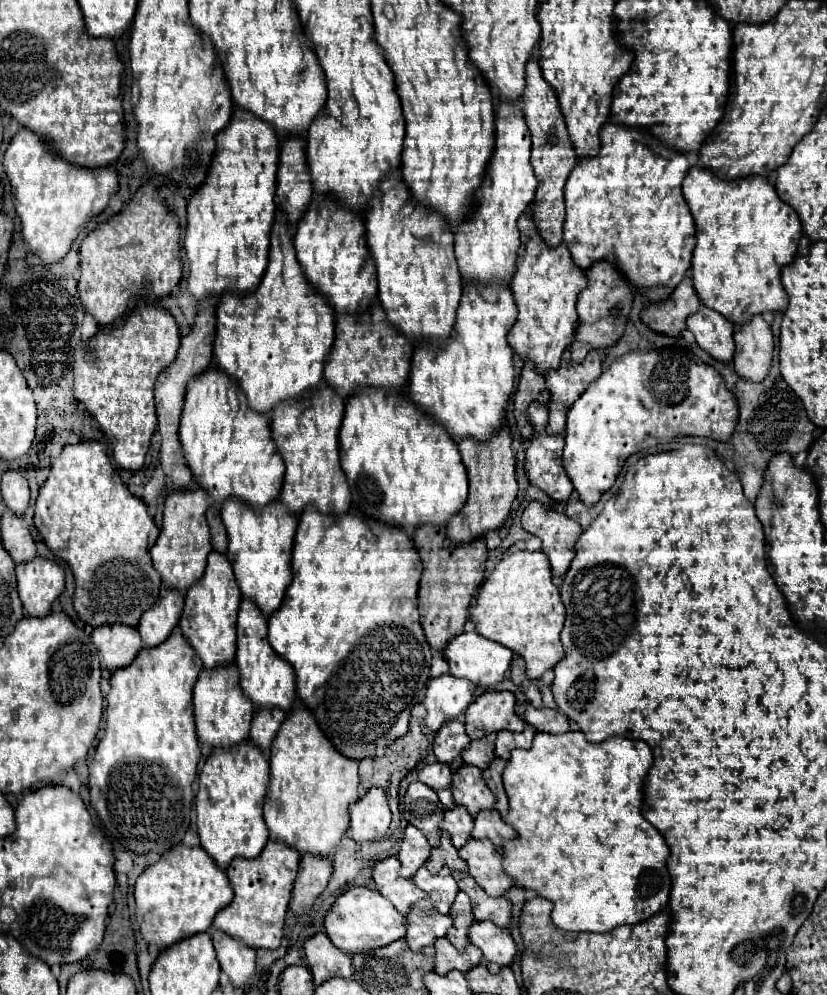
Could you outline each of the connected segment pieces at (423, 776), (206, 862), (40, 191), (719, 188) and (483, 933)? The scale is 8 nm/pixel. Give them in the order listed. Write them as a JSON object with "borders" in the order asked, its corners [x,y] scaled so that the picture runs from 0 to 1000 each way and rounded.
{"borders":[[[[534,766],[515,768],[505,776],[505,784],[513,786],[515,790],[520,790],[530,798],[537,812],[551,810],[547,804],[547,776],[544,776],[542,768],[534,768]]],[[[218,848],[208,854],[203,854],[203,858],[198,858],[189,868],[179,870],[167,880],[162,901],[164,901],[164,925],[167,925],[174,945],[179,949],[186,947],[193,955],[198,955],[220,943],[227,943],[239,937],[249,937],[254,933],[259,921],[264,919],[264,915],[276,911],[276,907],[281,907],[283,894],[276,886],[273,876],[259,866],[259,862],[244,850]]],[[[24,129],[15,139],[5,157],[5,169],[19,199],[19,213],[27,221],[27,239],[58,265],[82,255],[89,239],[131,207],[133,197],[143,191],[143,173],[138,169],[87,167],[34,129]]],[[[844,167],[834,169],[825,193],[842,225],[844,243],[837,259],[837,283],[849,306],[871,314],[890,328],[907,324],[914,316],[948,314],[953,310],[953,295],[943,285],[943,273],[948,267],[960,263],[970,239],[970,225],[960,209],[941,199],[936,187],[926,179],[907,177],[895,181],[871,181],[859,171]]],[[[590,925],[571,927],[571,931],[566,933],[566,943],[583,955],[585,969],[593,977],[605,975],[607,971],[617,971],[624,961],[624,949],[619,941],[609,933],[602,933]]]]}

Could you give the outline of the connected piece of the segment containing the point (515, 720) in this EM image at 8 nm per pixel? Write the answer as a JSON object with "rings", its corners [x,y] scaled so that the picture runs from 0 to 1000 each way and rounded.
{"rings":[[[585,695],[578,699],[561,716],[561,728],[563,738],[571,744],[585,742],[593,736],[617,734],[617,736],[631,736],[636,732],[636,726],[624,720],[624,702],[619,695]]]}

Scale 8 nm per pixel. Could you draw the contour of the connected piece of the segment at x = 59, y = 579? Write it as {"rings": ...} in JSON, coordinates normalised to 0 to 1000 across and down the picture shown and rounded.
{"rings":[[[44,559],[39,565],[19,569],[22,597],[34,619],[56,619],[63,605],[77,593],[77,571],[58,561]]]}

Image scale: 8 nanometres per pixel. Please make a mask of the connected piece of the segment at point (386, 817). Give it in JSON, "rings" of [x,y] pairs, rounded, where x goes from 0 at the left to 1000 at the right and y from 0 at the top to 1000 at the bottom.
{"rings":[[[447,792],[426,812],[423,812],[423,834],[426,842],[438,846],[467,842],[472,830],[472,812],[462,792]]]}

